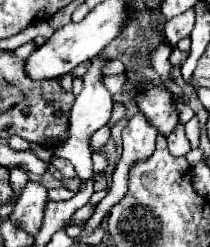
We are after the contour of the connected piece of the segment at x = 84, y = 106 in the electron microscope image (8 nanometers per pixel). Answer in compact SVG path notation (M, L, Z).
M93 59L89 71L83 77L83 91L75 97L75 105L71 109L69 117L69 127L67 127L67 139L59 139L57 145L53 147L53 155L67 159L73 163L75 171L79 171L81 183L85 183L93 175L93 163L91 163L91 137L97 129L105 127L111 117L111 107L113 107L113 97L111 93L103 87L101 83L101 59Z

